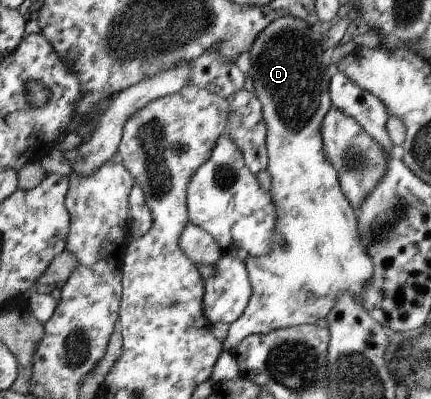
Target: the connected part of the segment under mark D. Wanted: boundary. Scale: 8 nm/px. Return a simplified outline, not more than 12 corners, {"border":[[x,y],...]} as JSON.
{"border":[[321,22],[269,25],[247,75],[279,223],[224,351],[363,306],[376,265],[325,157]]}

